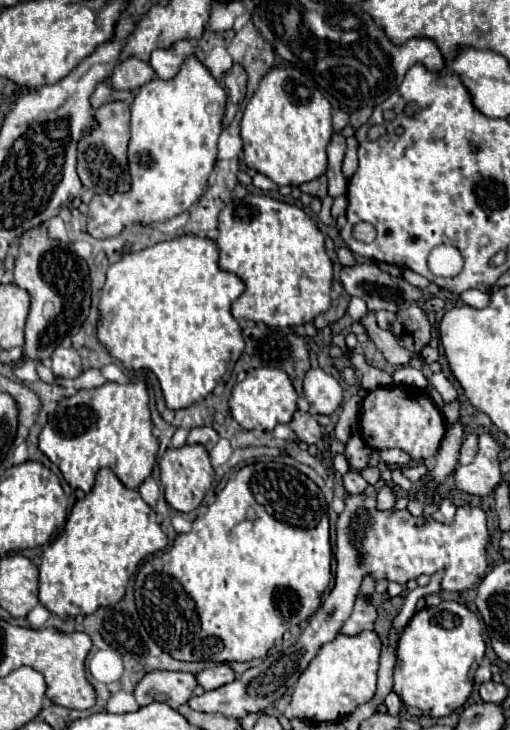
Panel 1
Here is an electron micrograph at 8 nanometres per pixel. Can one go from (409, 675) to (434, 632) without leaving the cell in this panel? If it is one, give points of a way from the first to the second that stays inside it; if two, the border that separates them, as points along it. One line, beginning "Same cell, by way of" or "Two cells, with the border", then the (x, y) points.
Same cell, by way of (412, 669), (428, 640)

